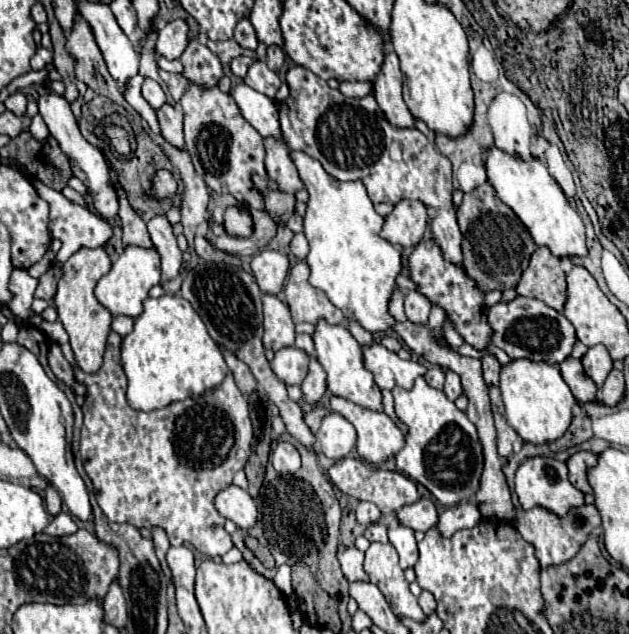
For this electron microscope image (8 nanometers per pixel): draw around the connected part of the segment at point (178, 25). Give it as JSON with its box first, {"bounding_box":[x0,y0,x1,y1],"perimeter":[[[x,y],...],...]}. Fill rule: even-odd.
{"bounding_box":[156,19,190,59],"perimeter":[[[184,19],[170,21],[162,31],[158,31],[156,51],[166,59],[178,59],[190,41],[188,33],[190,33],[190,27]]]}

